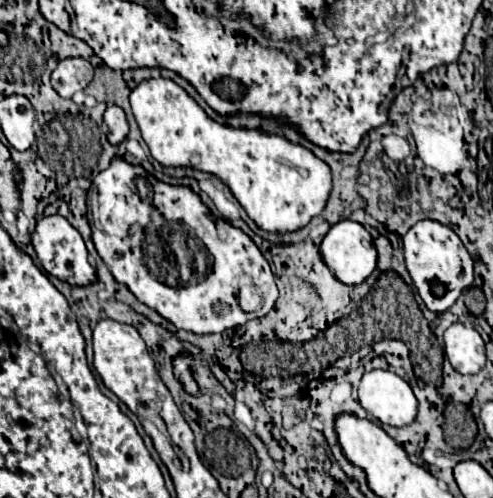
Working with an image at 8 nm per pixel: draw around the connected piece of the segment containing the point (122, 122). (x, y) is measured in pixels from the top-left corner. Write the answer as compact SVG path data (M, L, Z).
M107 105L103 119L105 119L107 129L109 129L107 131L109 143L119 145L127 137L127 131L129 131L129 125L127 125L127 119L125 119L123 109L119 105Z

